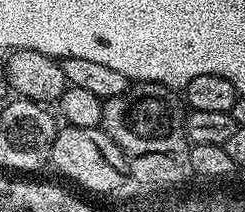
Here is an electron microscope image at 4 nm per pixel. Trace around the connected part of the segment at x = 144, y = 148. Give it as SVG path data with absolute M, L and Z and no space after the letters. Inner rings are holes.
M140 83L132 87L125 96L114 96L111 100L103 102L103 131L121 146L121 150L127 156L129 165L129 176L132 181L144 184L147 188L175 188L178 184L183 184L187 179L192 179L193 165L190 162L190 152L192 143L187 136L187 126L185 123L185 104L179 100L172 89L164 84Z

